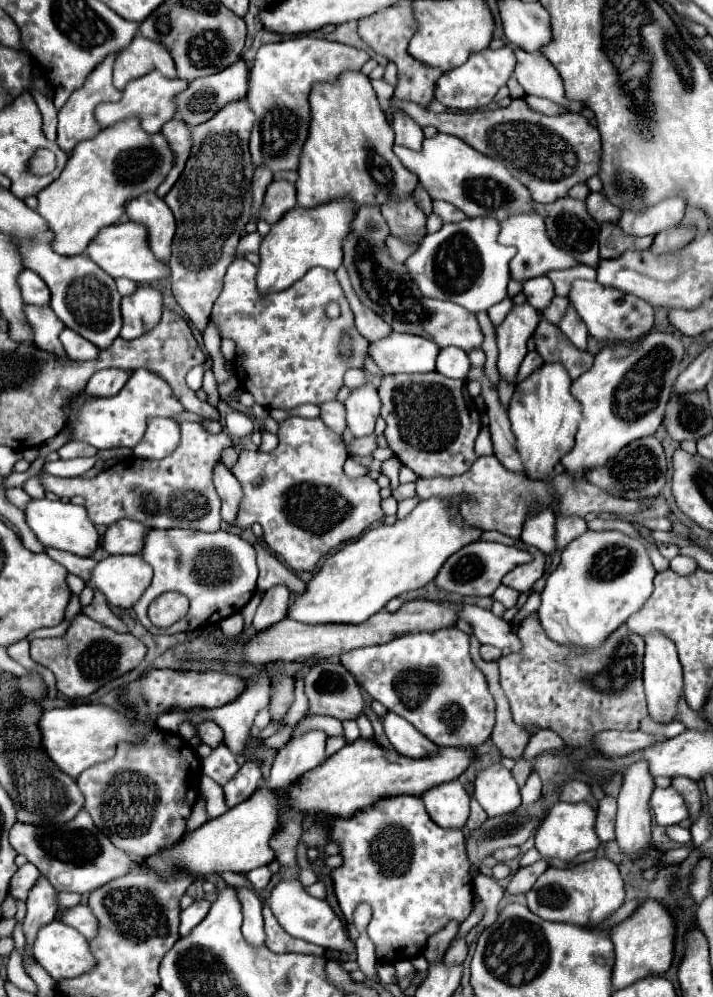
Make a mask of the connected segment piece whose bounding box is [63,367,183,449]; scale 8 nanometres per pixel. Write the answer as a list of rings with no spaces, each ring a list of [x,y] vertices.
[[[135,369],[125,387],[111,397],[91,397],[85,391],[71,397],[65,405],[65,425],[71,427],[71,441],[83,441],[97,449],[133,449],[147,427],[147,417],[173,417],[183,411],[175,401],[169,383],[149,369]]]

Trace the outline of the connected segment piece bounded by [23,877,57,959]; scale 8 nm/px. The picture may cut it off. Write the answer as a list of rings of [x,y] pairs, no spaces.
[[[41,877],[35,885],[35,889],[31,889],[29,893],[29,899],[27,899],[27,915],[25,915],[25,921],[23,921],[23,933],[25,933],[25,953],[29,959],[33,959],[33,953],[31,953],[31,947],[33,947],[33,941],[35,941],[35,935],[37,931],[51,923],[55,913],[57,913],[57,905],[55,905],[55,895],[57,891],[51,887],[51,883]]]

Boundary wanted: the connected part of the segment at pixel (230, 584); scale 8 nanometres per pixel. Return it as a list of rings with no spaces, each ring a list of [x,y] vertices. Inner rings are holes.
[[[151,529],[145,537],[141,551],[143,559],[153,567],[155,575],[149,589],[133,605],[139,623],[151,633],[187,633],[221,623],[225,617],[241,611],[241,607],[253,597],[257,589],[257,565],[255,549],[251,543],[235,533],[227,531],[193,531],[193,529]],[[177,591],[189,599],[189,613],[167,629],[155,627],[147,617],[147,607],[161,593]]]

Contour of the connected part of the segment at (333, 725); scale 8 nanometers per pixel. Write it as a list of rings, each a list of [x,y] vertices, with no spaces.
[[[307,717],[297,729],[293,735],[301,735],[305,733],[307,729],[323,729],[325,733],[329,735],[337,735],[337,737],[345,737],[345,731],[343,731],[343,723],[339,719],[333,719],[333,717]]]

